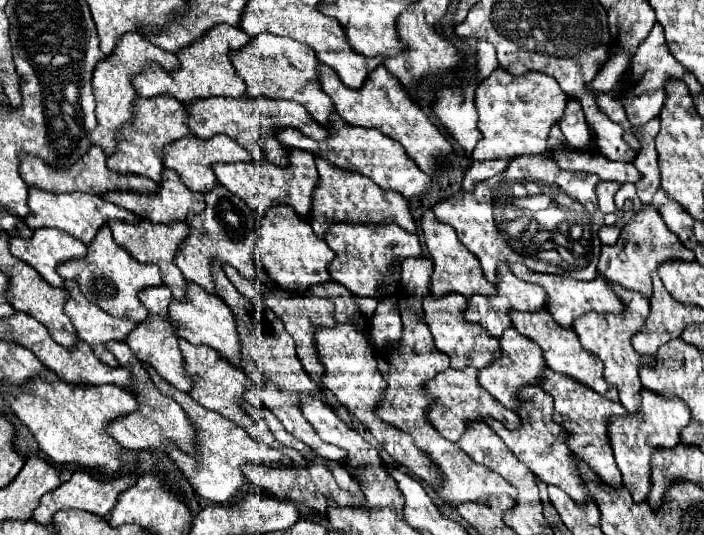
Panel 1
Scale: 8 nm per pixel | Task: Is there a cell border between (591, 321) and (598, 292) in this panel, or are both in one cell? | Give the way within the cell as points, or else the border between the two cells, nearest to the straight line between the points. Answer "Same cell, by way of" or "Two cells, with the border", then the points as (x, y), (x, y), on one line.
Two cells, with the border (573, 329), (573, 321), (583, 316), (586, 312), (620, 313), (622, 311), (621, 300), (617, 299), (616, 293), (608, 286), (607, 280)

